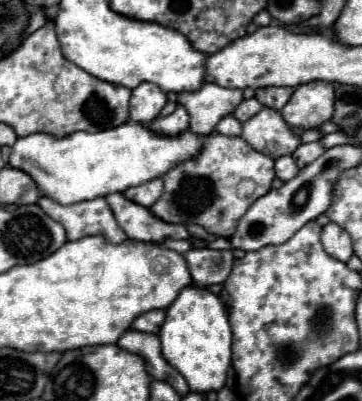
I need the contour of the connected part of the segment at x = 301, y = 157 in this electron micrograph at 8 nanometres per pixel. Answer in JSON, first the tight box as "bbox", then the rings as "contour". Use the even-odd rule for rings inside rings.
{"bbox":[293,141,325,167],"contour":[[[321,141],[303,143],[303,145],[299,145],[299,147],[295,149],[293,159],[295,159],[295,163],[297,163],[299,167],[305,167],[305,165],[313,163],[319,155],[323,155],[323,151],[325,151],[325,147],[321,147]]]}

